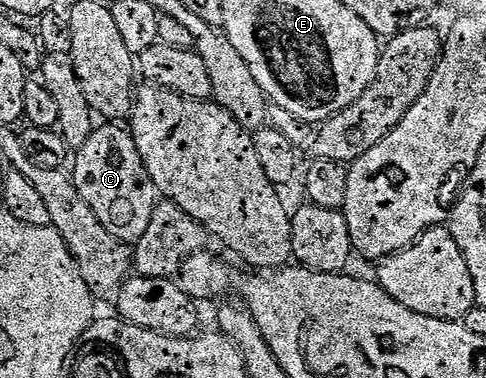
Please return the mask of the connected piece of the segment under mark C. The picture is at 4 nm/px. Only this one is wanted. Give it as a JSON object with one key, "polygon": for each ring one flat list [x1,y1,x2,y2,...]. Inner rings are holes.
{"polygon":[[98,124,93,127,87,142,73,155,72,181,84,204,92,208,96,220,104,224,116,241,136,244,144,232,148,232,148,224,152,224,152,212,160,195,144,168,133,133,120,127,118,124]]}

